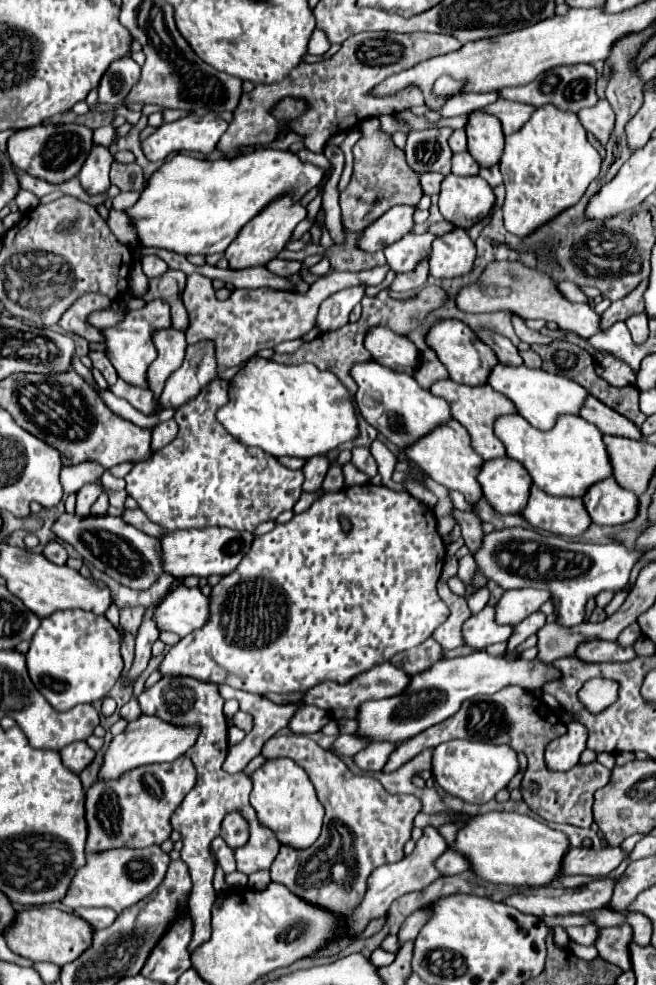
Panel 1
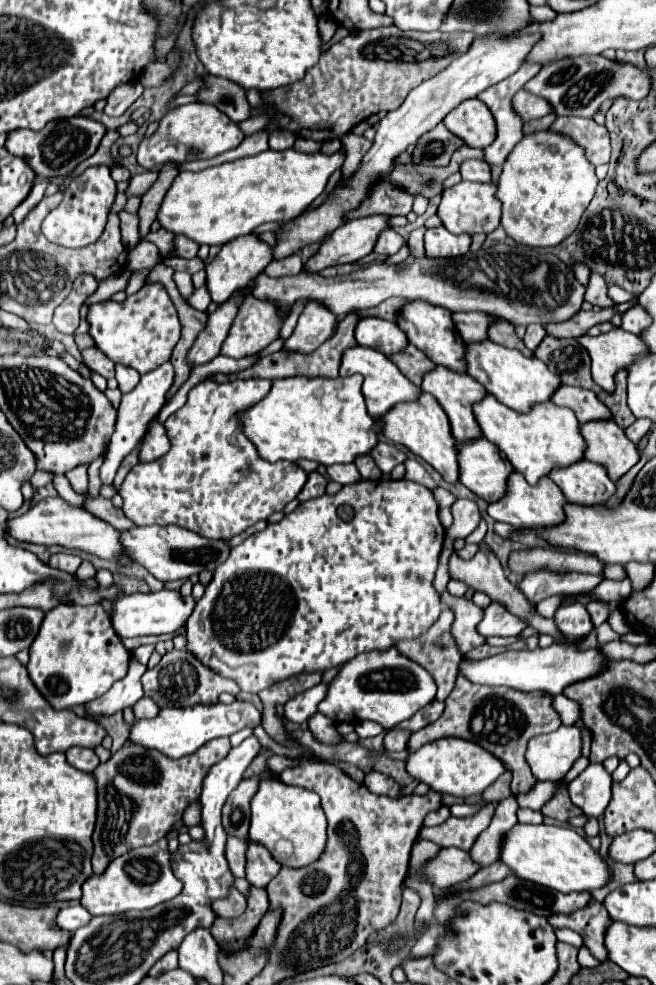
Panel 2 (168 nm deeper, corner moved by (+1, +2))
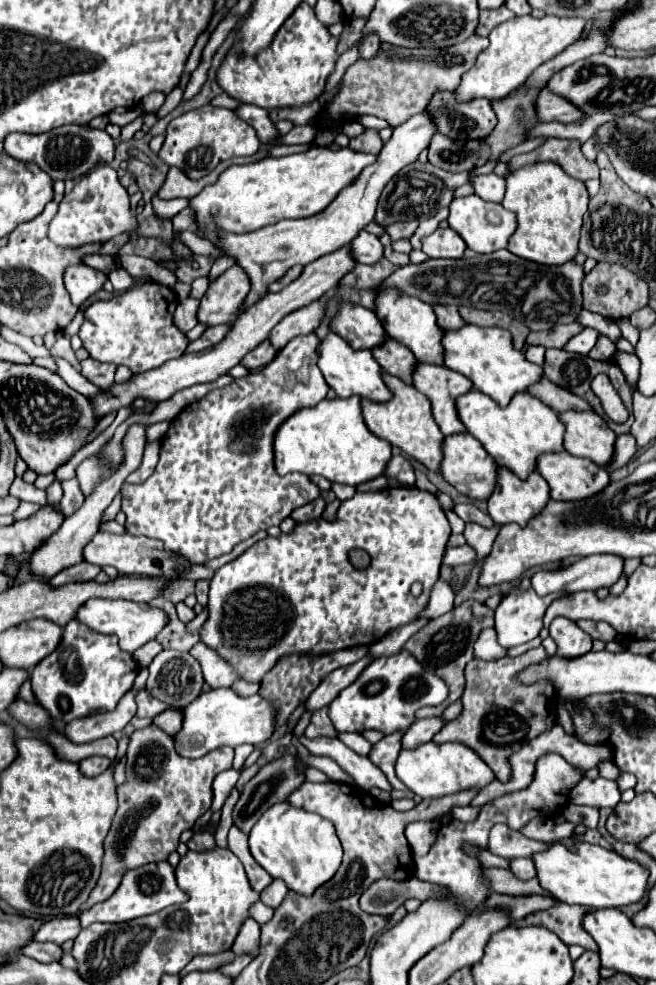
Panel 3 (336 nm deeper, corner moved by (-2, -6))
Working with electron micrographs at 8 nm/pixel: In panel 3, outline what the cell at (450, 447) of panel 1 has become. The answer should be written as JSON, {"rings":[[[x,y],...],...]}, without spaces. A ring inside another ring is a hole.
{"rings":[[[384,372],[384,382],[392,390],[392,400],[372,402],[368,398],[362,398],[362,416],[366,420],[366,426],[370,428],[372,434],[388,440],[392,446],[398,446],[408,456],[422,462],[426,468],[438,470],[442,460],[444,436],[438,424],[434,422],[428,398],[422,392],[418,392],[414,386],[404,384],[402,380],[396,380],[396,376],[388,376],[388,372]]]}

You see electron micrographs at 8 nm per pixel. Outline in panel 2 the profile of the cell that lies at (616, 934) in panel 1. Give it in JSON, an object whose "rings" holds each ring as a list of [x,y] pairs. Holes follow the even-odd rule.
{"rings":[[[593,900],[587,908],[577,910],[573,914],[563,916],[549,916],[549,924],[553,928],[571,928],[577,934],[583,936],[583,944],[589,948],[589,952],[599,960],[607,960],[609,952],[605,948],[605,928],[611,924],[611,916],[601,906],[601,902]]]}

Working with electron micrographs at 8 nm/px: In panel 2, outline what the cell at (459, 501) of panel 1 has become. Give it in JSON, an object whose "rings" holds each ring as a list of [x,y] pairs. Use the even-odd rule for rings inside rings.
{"rings":[[[513,472],[509,478],[509,492],[499,502],[489,504],[487,514],[497,522],[507,522],[515,528],[551,528],[565,520],[565,504],[567,500],[553,480],[543,478],[537,486],[529,486],[519,472]]]}

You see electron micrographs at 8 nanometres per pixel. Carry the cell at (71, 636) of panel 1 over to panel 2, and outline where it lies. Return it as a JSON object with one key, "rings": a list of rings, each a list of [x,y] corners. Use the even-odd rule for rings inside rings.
{"rings":[[[61,604],[53,608],[53,612],[45,614],[39,634],[29,648],[27,672],[47,702],[55,710],[65,710],[103,696],[113,686],[113,682],[127,674],[129,658],[131,652],[125,650],[113,632],[109,616],[99,604]]]}

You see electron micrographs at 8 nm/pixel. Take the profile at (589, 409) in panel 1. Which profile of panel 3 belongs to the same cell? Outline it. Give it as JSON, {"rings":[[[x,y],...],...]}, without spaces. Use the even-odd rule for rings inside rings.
{"rings":[[[542,376],[542,380],[538,380],[532,388],[528,388],[528,392],[536,398],[540,398],[546,406],[550,406],[552,410],[566,412],[566,410],[588,410],[590,404],[584,402],[580,396],[552,384],[546,376]]]}

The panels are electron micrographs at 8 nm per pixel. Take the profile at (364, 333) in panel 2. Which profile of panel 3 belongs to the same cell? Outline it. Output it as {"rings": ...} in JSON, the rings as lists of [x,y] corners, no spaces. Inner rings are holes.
{"rings":[[[340,304],[338,314],[332,318],[330,328],[334,334],[344,338],[352,348],[376,348],[386,340],[386,332],[376,314],[358,304]]]}

